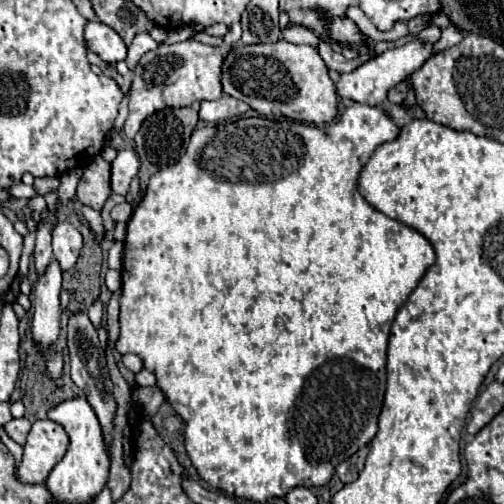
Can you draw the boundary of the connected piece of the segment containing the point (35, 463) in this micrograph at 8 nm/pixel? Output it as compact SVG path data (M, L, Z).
M36 420L24 444L24 454L16 480L26 484L42 484L50 470L62 460L68 448L68 436L64 428L52 420Z

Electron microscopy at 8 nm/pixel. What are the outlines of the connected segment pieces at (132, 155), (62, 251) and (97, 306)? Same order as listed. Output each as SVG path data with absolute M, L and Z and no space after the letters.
M120 150L110 164L110 188L112 194L126 194L130 180L138 174L138 158L134 150Z
M56 222L52 228L52 246L60 268L68 270L78 260L78 252L82 248L82 236L70 222Z
M96 300L96 302L88 308L88 316L90 316L90 320L92 320L92 324L94 324L96 328L100 328L102 314L104 314L104 306L102 306L102 302L100 302L100 300Z

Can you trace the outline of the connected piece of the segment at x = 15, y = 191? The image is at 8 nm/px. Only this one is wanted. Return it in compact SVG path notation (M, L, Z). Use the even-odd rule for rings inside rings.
M20 183L16 186L12 186L10 189L6 189L8 193L15 196L16 198L30 199L32 196L36 196L38 193L31 187L24 183Z

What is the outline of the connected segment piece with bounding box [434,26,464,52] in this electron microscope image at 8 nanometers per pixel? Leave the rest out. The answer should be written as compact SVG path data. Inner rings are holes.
M448 26L448 28L442 32L440 40L434 44L434 52L446 50L446 48L450 48L450 46L456 46L456 44L458 44L462 38L464 38L464 34L462 34L458 28L454 28L454 26Z

